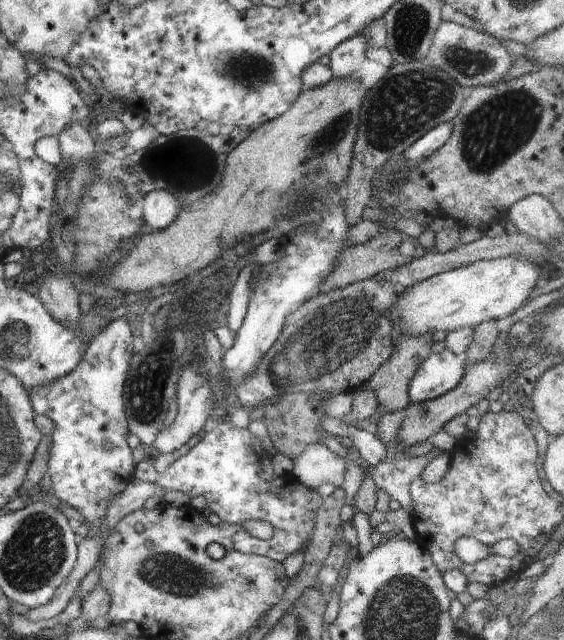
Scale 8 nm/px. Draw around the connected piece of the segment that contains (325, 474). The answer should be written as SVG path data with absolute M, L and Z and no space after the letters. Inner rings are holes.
M310 443L297 457L293 458L291 474L300 482L313 488L328 483L340 489L346 469L344 458L340 458L324 444Z

